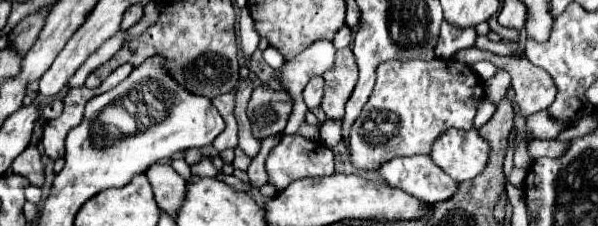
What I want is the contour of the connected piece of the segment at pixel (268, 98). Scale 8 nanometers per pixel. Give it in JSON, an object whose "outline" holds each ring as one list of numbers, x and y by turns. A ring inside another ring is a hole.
{"outline":[[267,86,255,88,247,106,253,136,263,140,267,136,279,134,287,124,291,106,293,102,285,92,275,92]]}

